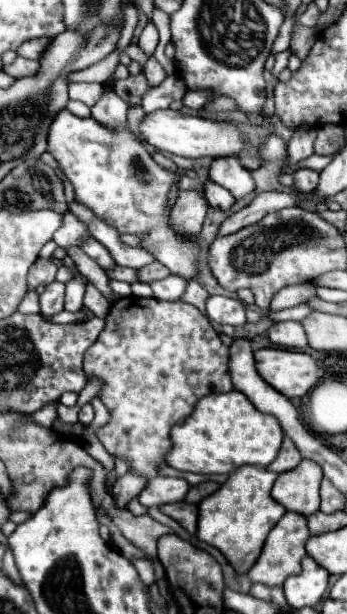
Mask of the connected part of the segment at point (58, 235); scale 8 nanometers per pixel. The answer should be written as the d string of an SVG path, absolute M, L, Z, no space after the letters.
M67 212L63 216L63 224L61 228L53 234L53 240L61 246L61 248L67 248L67 246L79 246L83 236L87 236L89 230L87 226L83 226L83 222L77 222L77 218L73 218L71 212Z

